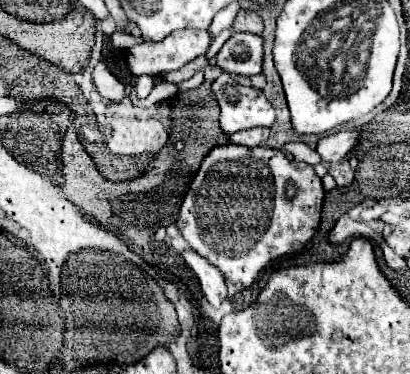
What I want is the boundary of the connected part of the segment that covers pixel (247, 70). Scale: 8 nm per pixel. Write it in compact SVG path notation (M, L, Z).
M233 34L215 56L215 66L229 74L255 76L261 72L263 38L257 34Z

